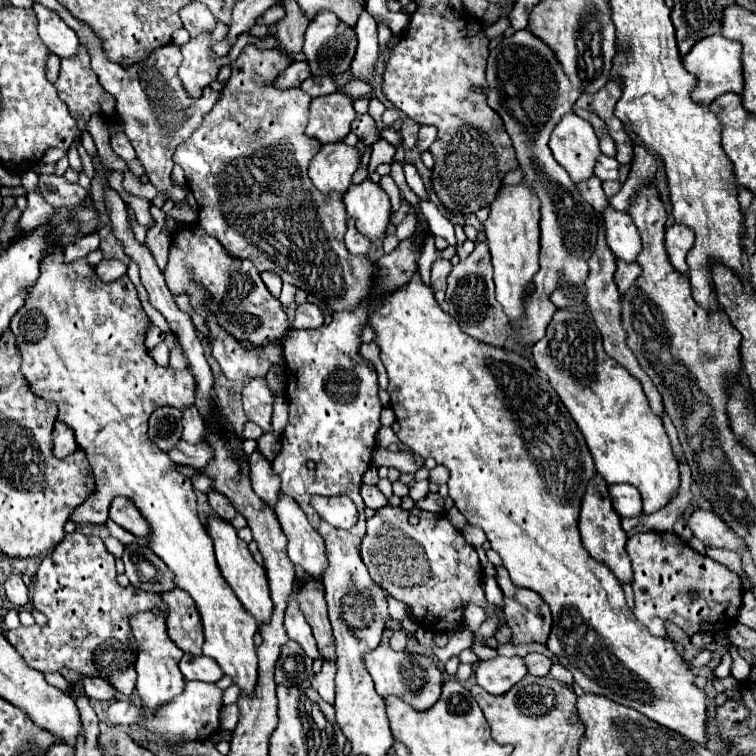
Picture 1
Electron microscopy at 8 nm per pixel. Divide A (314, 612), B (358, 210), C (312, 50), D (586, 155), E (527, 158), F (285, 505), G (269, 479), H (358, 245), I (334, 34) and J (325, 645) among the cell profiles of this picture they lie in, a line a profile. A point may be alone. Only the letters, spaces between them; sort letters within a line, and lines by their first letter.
A J
B
C I
D
E
F
G
H

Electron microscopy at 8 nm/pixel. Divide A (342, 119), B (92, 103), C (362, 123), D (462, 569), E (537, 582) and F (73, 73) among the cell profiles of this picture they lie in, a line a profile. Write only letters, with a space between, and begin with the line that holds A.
A
B F
C
D
E

